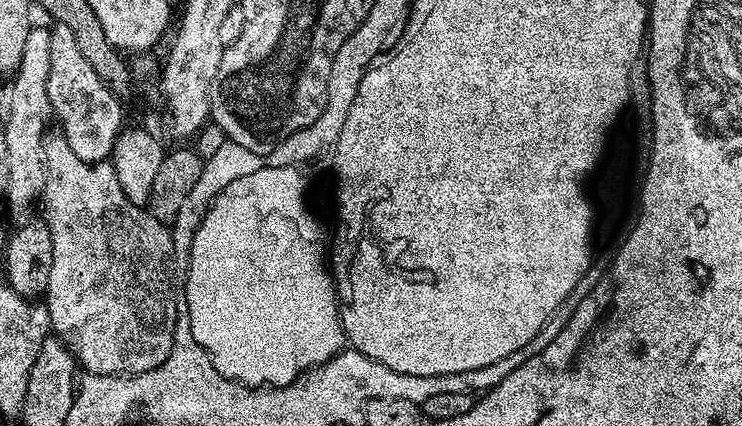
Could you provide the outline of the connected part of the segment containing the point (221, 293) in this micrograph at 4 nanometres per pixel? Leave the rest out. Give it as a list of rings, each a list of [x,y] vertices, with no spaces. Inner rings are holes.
[[[265,164],[262,170],[254,170],[254,174],[246,174],[246,178],[238,178],[227,184],[222,194],[214,198],[194,234],[194,242],[188,255],[188,279],[182,284],[186,306],[190,306],[190,334],[194,334],[194,342],[198,342],[202,350],[206,350],[218,374],[257,390],[265,386],[284,388],[287,384],[293,384],[305,372],[324,364],[346,348],[344,321],[340,318],[340,301],[336,298],[336,282],[330,267],[330,236],[329,233],[328,236],[324,233],[323,222],[312,213],[312,208],[308,205],[308,180],[300,172],[303,171],[295,164],[290,166]]]

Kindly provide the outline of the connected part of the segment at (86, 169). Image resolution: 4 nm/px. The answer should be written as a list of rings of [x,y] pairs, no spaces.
[[[62,134],[49,135],[44,149],[46,186],[42,216],[54,242],[54,266],[50,266],[46,293],[51,331],[75,353],[79,367],[97,378],[127,378],[162,366],[174,346],[176,333],[177,293],[172,292],[169,225],[154,218],[147,207],[134,206],[134,202],[122,194],[112,163],[87,164]]]

